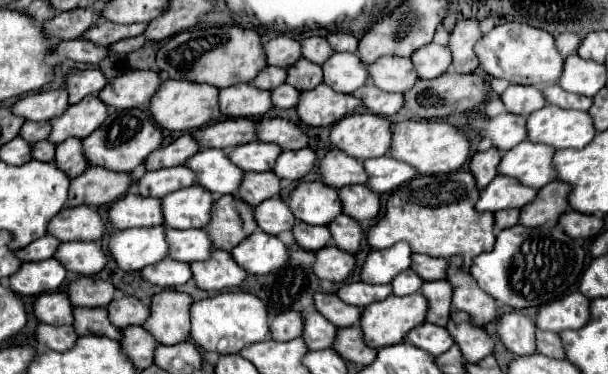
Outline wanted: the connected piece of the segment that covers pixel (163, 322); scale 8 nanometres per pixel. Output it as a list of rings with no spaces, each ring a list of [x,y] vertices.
[[[160,291],[152,297],[150,319],[142,325],[162,345],[176,345],[190,337],[188,309],[194,301],[186,293]]]

